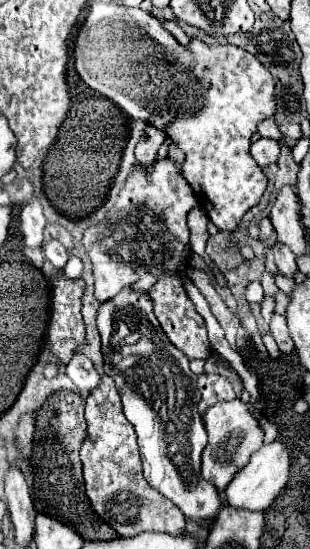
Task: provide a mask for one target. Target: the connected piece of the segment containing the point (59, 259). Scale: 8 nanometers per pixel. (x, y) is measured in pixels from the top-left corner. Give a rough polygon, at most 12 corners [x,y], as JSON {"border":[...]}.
{"border":[[58,240],[44,242],[44,256],[64,268],[68,250]]}

